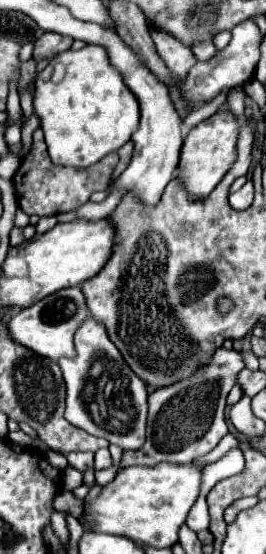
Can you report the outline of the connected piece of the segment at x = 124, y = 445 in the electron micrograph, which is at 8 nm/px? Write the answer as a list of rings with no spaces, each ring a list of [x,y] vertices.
[[[88,318],[74,338],[76,356],[62,358],[60,368],[66,382],[66,420],[92,436],[102,436],[122,450],[138,450],[146,438],[148,390],[146,384],[122,362],[122,354],[110,342],[104,326]]]

